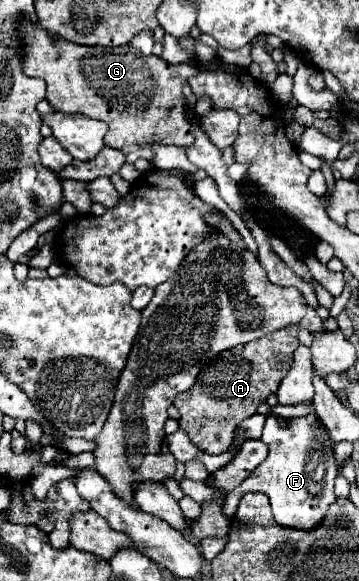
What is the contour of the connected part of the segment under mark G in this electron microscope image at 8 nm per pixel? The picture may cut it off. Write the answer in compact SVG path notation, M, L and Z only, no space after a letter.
M29 18L19 22L19 36L23 40L21 60L27 76L37 76L47 82L47 102L57 112L65 114L83 114L95 120L103 120L109 126L107 146L123 148L125 144L171 144L189 148L195 142L191 124L185 116L185 98L183 84L185 80L197 74L197 68L191 63L169 64L159 56L143 56L133 46L79 46L69 44L67 40L51 38L39 24L33 24Z

